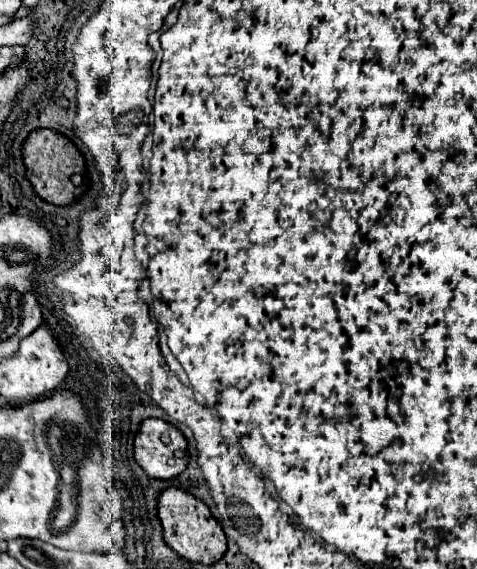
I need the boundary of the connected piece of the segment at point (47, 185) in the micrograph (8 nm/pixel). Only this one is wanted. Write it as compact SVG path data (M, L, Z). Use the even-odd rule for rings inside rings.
M36 130L26 138L22 154L24 154L26 176L42 200L56 206L70 206L80 198L80 192L76 192L76 186L70 182L70 176L72 174L84 176L86 164L84 156L80 154L80 150L74 146L72 140L54 130Z

